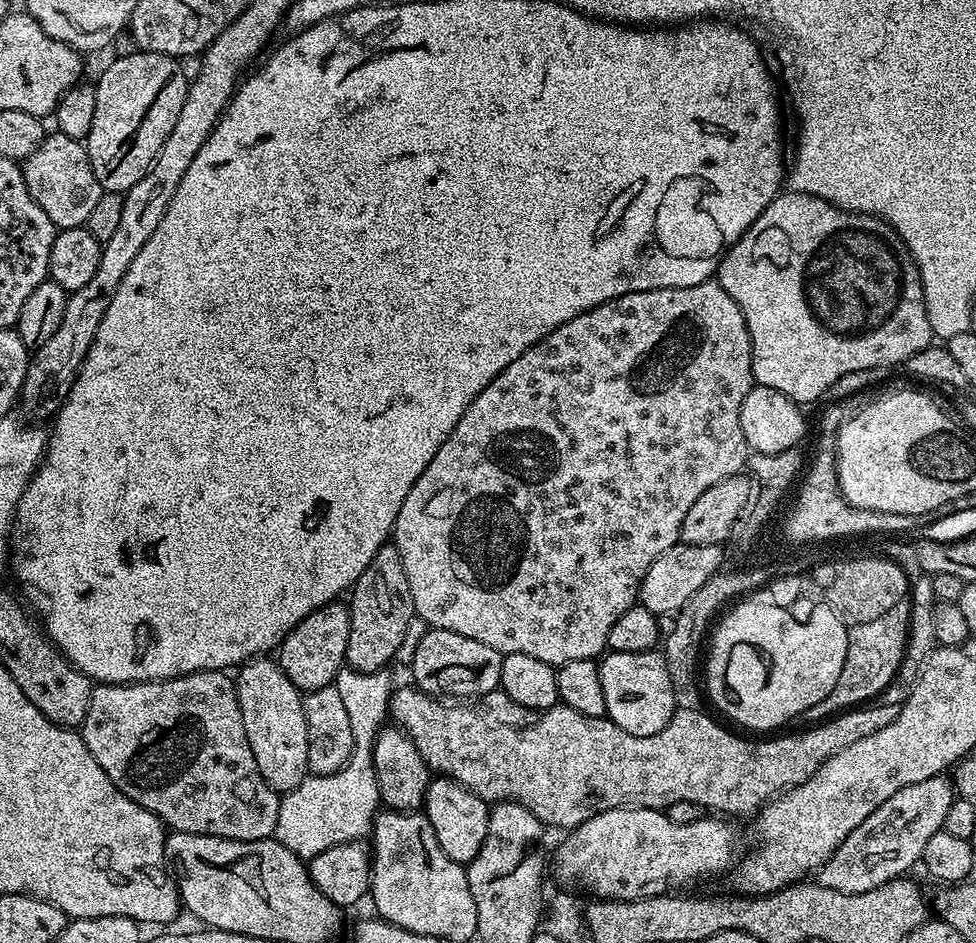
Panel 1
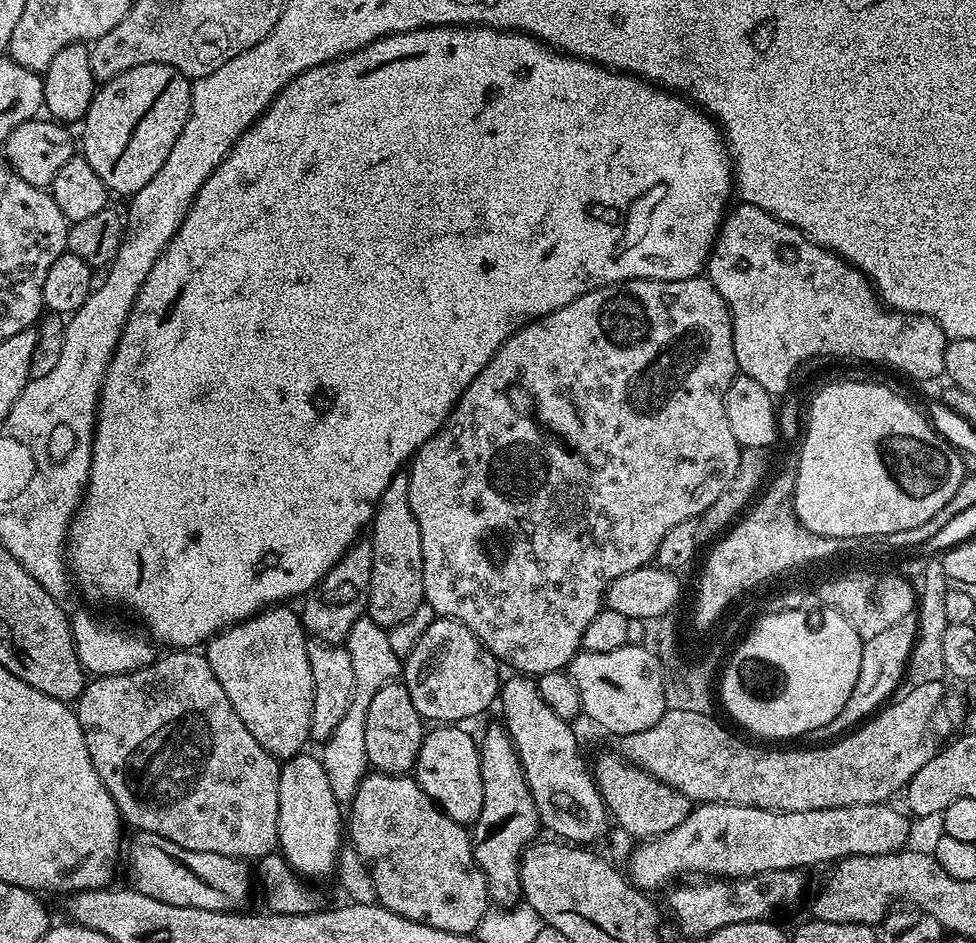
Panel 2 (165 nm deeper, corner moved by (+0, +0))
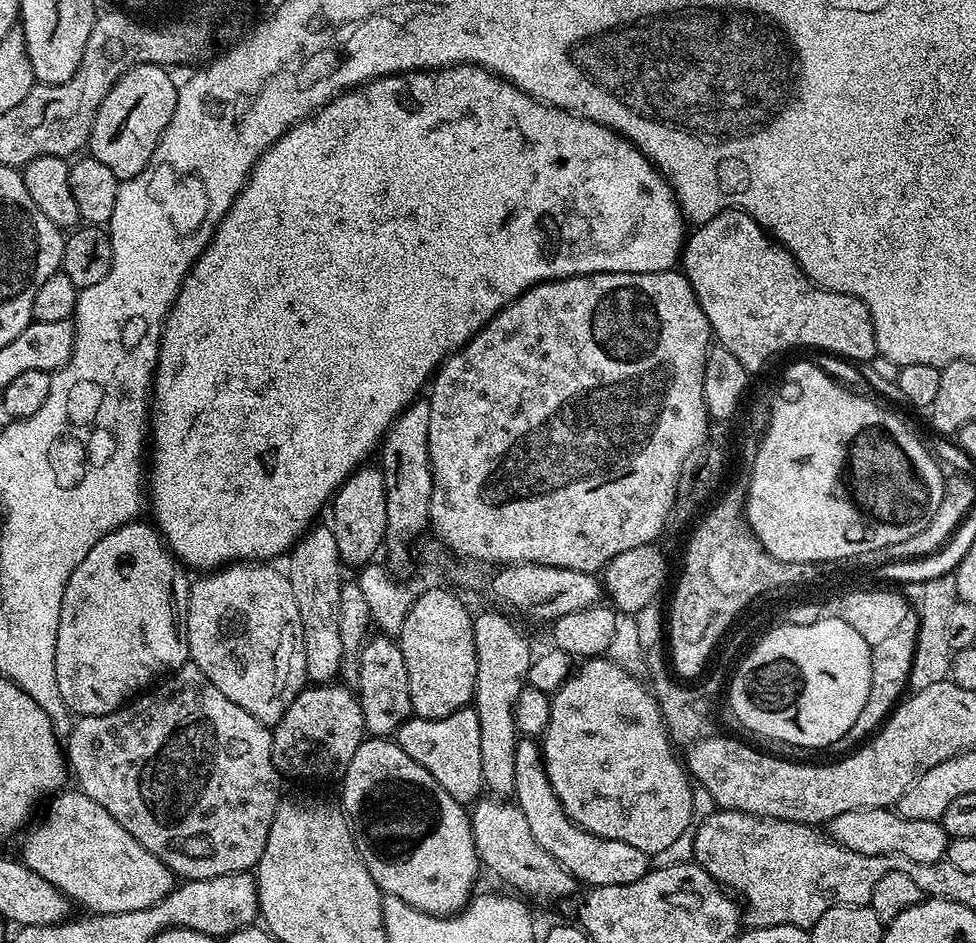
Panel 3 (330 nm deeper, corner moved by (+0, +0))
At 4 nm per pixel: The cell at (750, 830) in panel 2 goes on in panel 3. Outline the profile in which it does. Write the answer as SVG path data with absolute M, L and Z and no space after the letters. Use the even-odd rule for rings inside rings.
M859 808L838 814L826 825L831 839L844 848L867 856L905 856L914 862L938 862L948 855L950 837L939 820L902 818L892 808Z

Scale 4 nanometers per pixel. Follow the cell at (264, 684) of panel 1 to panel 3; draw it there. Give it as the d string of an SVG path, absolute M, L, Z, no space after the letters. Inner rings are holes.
M237 562L209 571L207 574L201 575L204 576L201 580L193 579L190 584L188 613L186 614L189 661L196 664L198 670L202 670L202 674L206 674L206 678L210 678L210 682L214 682L214 686L218 686L218 690L222 690L222 694L226 694L226 698L230 698L230 702L242 706L242 710L246 710L246 714L254 714L254 718L258 718L258 722L269 726L274 726L280 721L282 714L286 714L290 702L294 702L294 698L305 688L308 680L306 674L306 650L302 642L302 614L298 614L294 590L290 587L287 575L281 569L279 572L278 569L272 567L276 566L268 562Z

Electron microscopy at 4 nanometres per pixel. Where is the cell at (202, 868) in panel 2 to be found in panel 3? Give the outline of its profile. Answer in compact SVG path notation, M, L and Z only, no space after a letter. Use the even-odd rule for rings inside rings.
M79 790L68 791L55 793L47 801L44 821L33 823L23 833L24 845L18 856L25 867L46 878L50 886L62 890L69 900L92 914L105 916L146 910L165 900L178 883L172 871L150 854L138 838L122 830L94 798Z

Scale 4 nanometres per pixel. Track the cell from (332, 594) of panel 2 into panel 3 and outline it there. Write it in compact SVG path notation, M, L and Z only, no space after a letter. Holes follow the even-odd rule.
M361 466L346 477L344 485L330 501L332 521L330 527L334 542L338 542L338 554L345 565L363 566L377 559L386 534L386 486L384 474L379 467Z

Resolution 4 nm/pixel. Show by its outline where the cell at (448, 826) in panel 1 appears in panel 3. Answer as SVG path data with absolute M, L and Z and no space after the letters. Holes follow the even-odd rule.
M475 707L460 708L454 714L437 720L409 718L394 734L394 739L418 766L422 766L454 798L465 806L481 799L485 791L482 778L482 741L478 735Z

